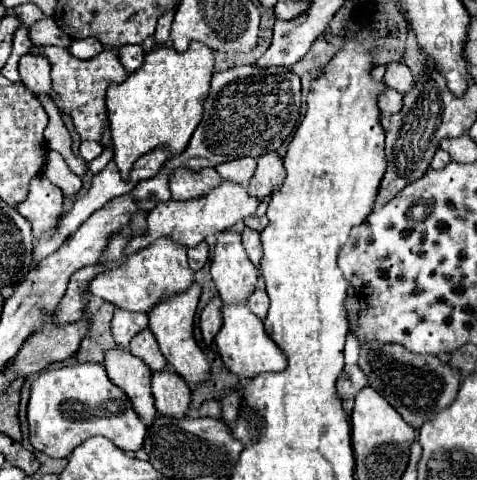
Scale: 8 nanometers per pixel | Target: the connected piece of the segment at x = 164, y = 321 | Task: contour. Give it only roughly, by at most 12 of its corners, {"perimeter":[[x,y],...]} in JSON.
{"perimeter":[[201,286],[165,296],[149,310],[167,364],[185,382],[209,378],[193,336]]}

